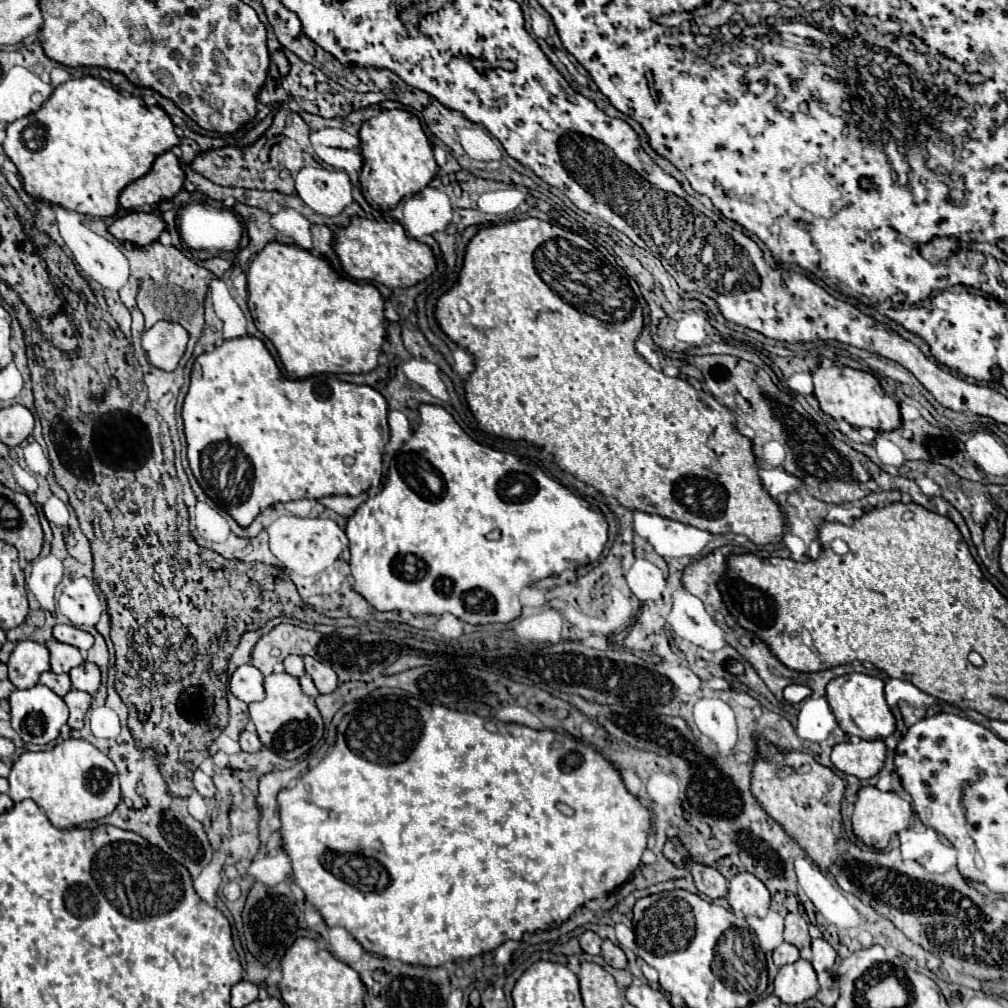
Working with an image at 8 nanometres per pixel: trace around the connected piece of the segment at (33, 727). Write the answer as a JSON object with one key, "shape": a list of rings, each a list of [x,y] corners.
{"shape":[[[34,685],[28,689],[14,689],[10,693],[10,715],[14,731],[26,741],[36,745],[46,745],[60,735],[60,727],[68,721],[68,707],[60,695],[44,685]]]}

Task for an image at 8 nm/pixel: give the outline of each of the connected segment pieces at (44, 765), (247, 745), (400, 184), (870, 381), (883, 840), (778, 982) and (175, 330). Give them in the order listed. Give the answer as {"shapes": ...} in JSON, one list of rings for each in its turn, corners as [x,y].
{"shapes":[[[[68,739],[48,751],[22,753],[10,771],[10,799],[34,799],[58,829],[110,815],[120,803],[120,781],[112,759],[84,739]]],[[[254,729],[242,731],[242,735],[240,735],[240,747],[242,747],[246,753],[256,753],[256,751],[262,749],[262,743],[260,743],[260,739],[258,739],[258,735],[256,735]]],[[[382,111],[380,115],[364,121],[360,127],[360,147],[364,159],[360,173],[362,193],[378,211],[394,209],[402,197],[418,193],[438,173],[432,145],[424,135],[418,117],[408,111]]],[[[818,367],[812,371],[814,377],[814,395],[820,403],[820,409],[832,419],[844,419],[852,427],[870,427],[876,431],[894,431],[902,425],[898,403],[888,395],[880,381],[868,371],[856,371],[850,367]]],[[[862,787],[858,791],[858,801],[852,815],[852,829],[856,837],[860,837],[866,845],[884,849],[894,833],[900,833],[910,825],[910,819],[914,817],[914,811],[908,801],[904,801],[900,795],[890,791],[880,791],[876,787]]],[[[798,959],[790,965],[780,967],[774,979],[774,995],[788,1005],[804,1003],[818,993],[816,971],[810,961]]],[[[160,321],[142,335],[142,347],[154,367],[164,371],[174,371],[180,357],[186,351],[188,331],[180,323]]]]}

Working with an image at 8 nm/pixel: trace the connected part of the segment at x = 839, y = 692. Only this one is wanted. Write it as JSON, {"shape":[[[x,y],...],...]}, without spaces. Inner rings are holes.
{"shape":[[[850,673],[832,679],[826,685],[826,699],[844,733],[860,739],[886,739],[896,729],[896,717],[884,699],[884,681],[880,677]]]}

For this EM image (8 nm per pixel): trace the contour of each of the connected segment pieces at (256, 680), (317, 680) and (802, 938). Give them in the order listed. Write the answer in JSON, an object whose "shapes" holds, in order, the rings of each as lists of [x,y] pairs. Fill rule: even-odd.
{"shapes":[[[[240,665],[230,677],[230,691],[244,703],[264,699],[264,675],[254,665]]],[[[304,657],[304,665],[320,693],[332,693],[338,687],[338,677],[330,665],[324,665],[312,657]]],[[[789,912],[784,919],[784,939],[786,942],[796,945],[798,949],[810,945],[808,935],[808,923],[800,917],[799,912]]]]}

